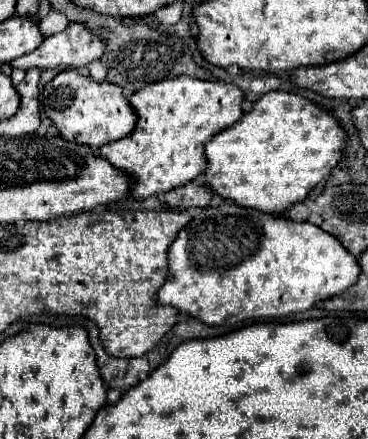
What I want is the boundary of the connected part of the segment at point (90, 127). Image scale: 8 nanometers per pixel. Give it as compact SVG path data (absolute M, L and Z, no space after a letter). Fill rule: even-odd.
M61 71L43 87L41 107L57 127L59 135L65 137L65 141L89 147L101 147L111 141L123 139L125 135L129 135L137 121L133 109L129 107L123 91L117 85L105 81L93 83L85 75L79 75L75 71Z

